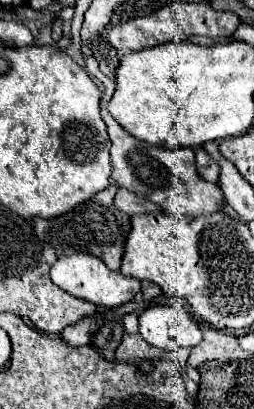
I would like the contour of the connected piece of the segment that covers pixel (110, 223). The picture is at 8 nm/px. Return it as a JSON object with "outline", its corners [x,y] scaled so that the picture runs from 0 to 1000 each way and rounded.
{"outline":[[[445,447],[421,462],[366,477],[350,491],[303,501],[295,516],[272,516],[217,535],[130,535],[138,575],[154,575],[169,589],[185,589],[224,614],[224,623],[350,619],[350,623],[398,628],[429,658],[469,663],[484,604],[492,604],[500,575],[516,565],[516,526],[500,526],[453,506],[453,496],[445,496],[453,472],[461,472],[461,452]]]}

